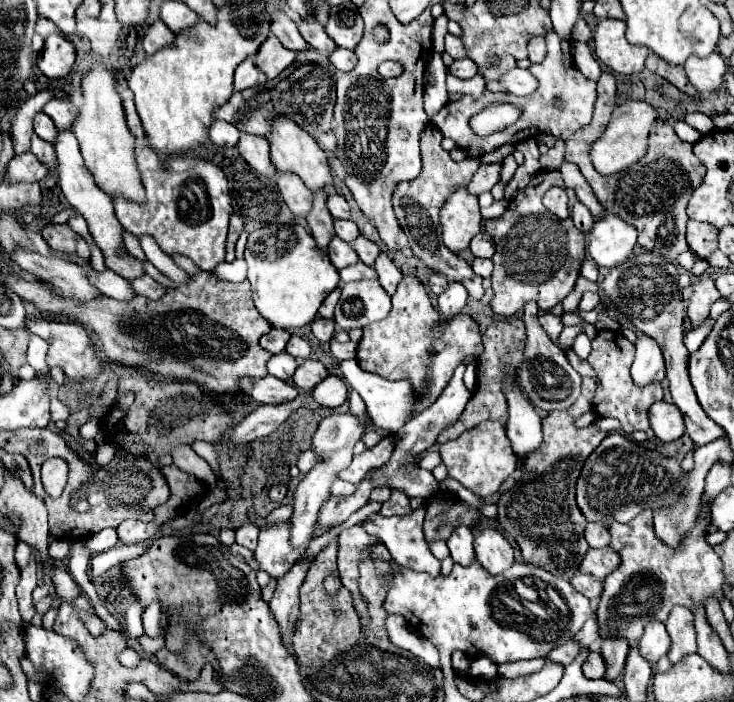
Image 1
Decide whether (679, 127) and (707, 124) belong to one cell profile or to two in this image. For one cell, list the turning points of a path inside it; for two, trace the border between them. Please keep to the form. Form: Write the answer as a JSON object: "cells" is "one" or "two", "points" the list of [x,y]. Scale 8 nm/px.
{"cells":"two","points":[[684,118],[687,125],[690,125],[703,135]]}

